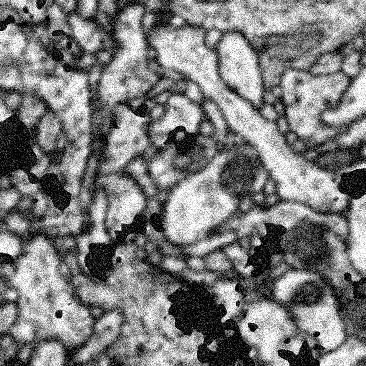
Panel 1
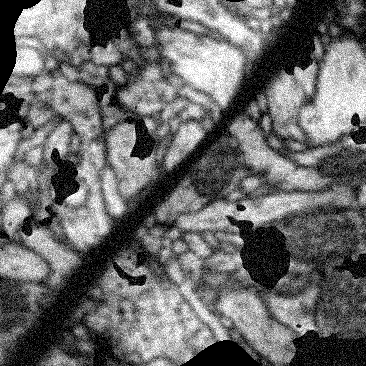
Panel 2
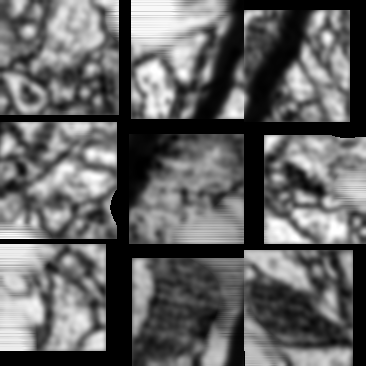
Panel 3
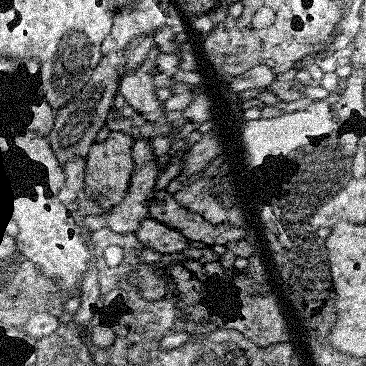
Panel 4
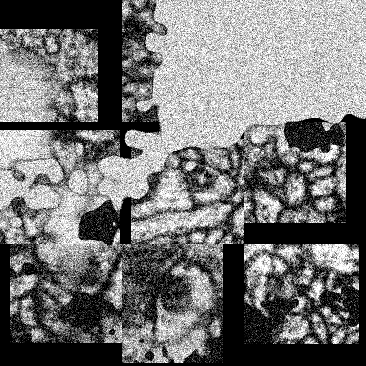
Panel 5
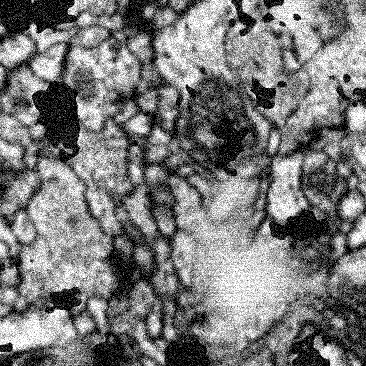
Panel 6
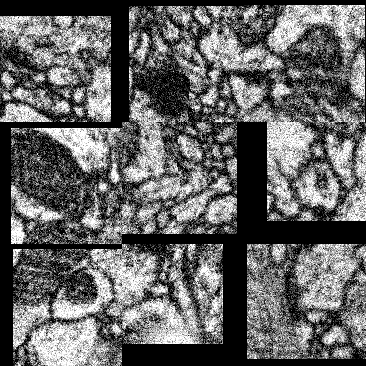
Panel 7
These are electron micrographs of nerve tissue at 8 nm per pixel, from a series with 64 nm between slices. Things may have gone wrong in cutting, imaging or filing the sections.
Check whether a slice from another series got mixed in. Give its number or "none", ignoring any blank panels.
6

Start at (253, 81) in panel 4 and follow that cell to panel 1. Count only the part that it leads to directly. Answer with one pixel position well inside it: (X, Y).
(330, 64)

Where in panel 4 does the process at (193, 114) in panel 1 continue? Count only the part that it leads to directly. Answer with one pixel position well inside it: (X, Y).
(203, 153)

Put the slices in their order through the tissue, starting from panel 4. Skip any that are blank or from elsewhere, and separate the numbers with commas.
4, 7, 5, 3, 2, 1

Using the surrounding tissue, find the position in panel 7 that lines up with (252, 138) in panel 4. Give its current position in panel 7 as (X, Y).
(91, 132)

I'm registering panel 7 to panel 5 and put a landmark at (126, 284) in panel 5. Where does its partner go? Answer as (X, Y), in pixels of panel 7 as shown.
(31, 274)

